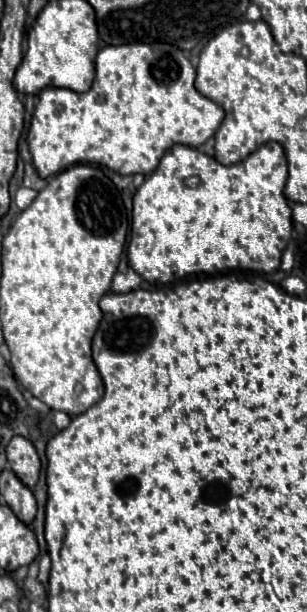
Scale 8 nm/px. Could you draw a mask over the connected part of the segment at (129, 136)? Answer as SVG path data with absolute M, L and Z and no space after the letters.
M149 44L105 46L99 50L95 64L97 76L89 92L79 94L67 88L45 88L39 94L27 144L41 178L49 178L77 162L103 164L119 174L151 174L171 146L185 144L197 148L205 144L217 132L217 126L221 126L221 118L225 118L225 110L217 102L197 94L193 86L195 68L179 48L163 52L153 50Z

